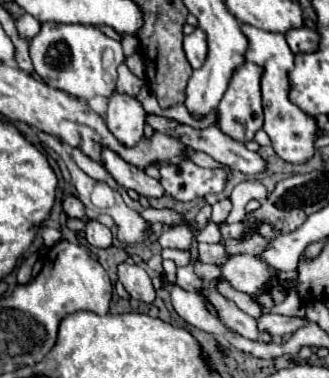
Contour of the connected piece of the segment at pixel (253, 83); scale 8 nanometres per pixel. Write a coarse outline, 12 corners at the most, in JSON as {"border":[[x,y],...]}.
{"border":[[262,68],[234,70],[216,126],[240,144],[264,124]]}

